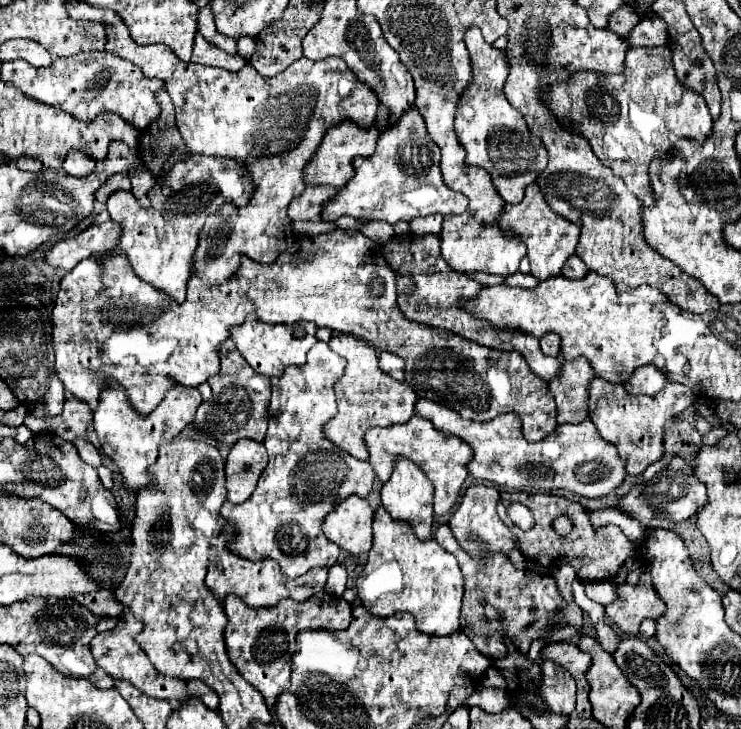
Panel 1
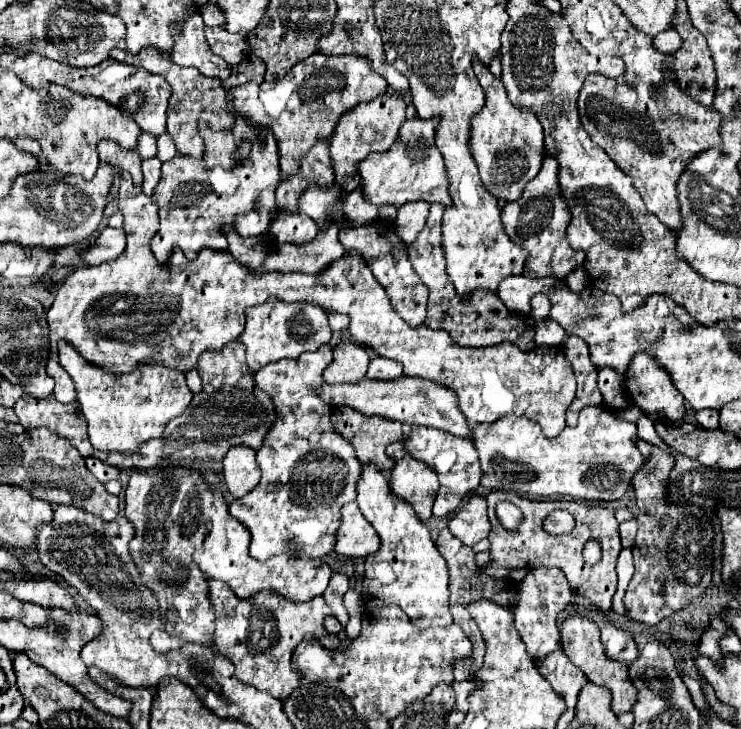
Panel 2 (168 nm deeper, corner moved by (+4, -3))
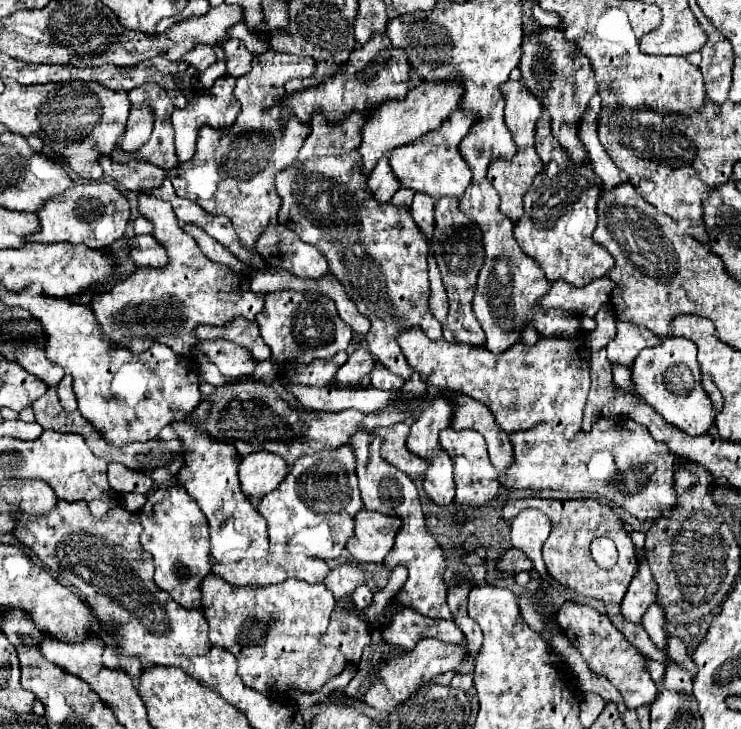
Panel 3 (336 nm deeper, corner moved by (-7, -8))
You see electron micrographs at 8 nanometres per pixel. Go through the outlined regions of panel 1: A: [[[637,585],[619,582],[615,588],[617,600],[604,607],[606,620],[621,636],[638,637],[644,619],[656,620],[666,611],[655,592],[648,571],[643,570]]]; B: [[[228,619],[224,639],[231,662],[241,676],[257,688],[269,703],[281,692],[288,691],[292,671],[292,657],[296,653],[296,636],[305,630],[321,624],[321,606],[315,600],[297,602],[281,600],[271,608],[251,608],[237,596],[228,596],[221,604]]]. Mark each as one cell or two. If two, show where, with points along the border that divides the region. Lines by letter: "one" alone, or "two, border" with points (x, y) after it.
A: one
B: one

